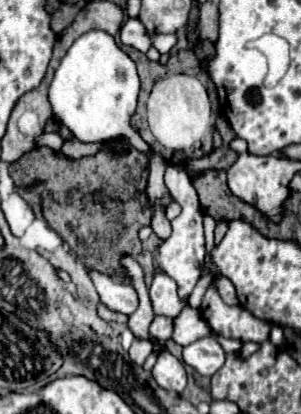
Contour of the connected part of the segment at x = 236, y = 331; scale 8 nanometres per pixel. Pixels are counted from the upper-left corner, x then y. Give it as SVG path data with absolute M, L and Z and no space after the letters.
M214 282L208 286L202 298L200 314L210 330L224 338L240 338L244 342L266 342L270 338L270 324L254 318L254 314L242 306L224 304L218 290L214 290Z

